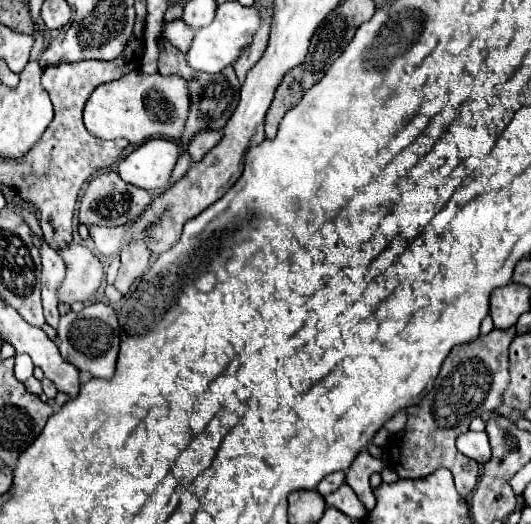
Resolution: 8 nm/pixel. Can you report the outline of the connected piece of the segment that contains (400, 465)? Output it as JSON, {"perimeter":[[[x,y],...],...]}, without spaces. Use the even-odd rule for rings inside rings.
{"perimeter":[[[514,328],[492,330],[486,336],[478,336],[478,340],[452,348],[442,364],[442,372],[438,374],[432,392],[428,392],[420,404],[406,408],[408,422],[398,436],[398,460],[394,460],[394,470],[400,478],[424,478],[444,466],[454,474],[460,496],[466,498],[474,490],[478,482],[478,464],[460,454],[454,442],[468,430],[474,416],[490,414],[502,404],[502,394],[510,382],[508,346],[514,336]]]}

